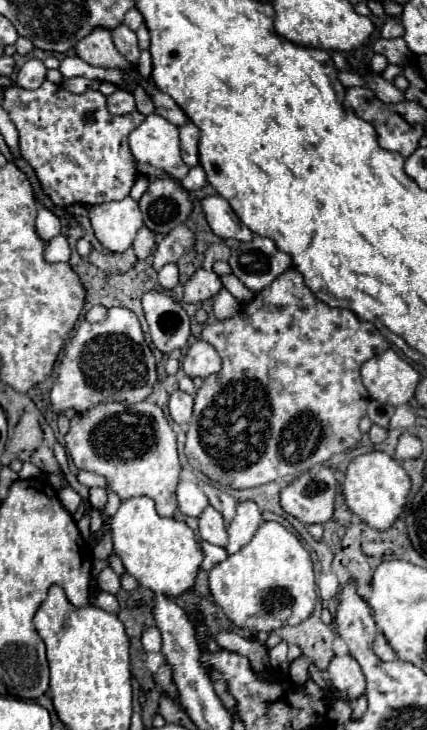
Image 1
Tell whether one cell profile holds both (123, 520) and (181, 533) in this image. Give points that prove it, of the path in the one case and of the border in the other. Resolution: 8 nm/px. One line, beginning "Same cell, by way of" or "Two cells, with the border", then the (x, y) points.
Same cell, by way of (152, 523)

